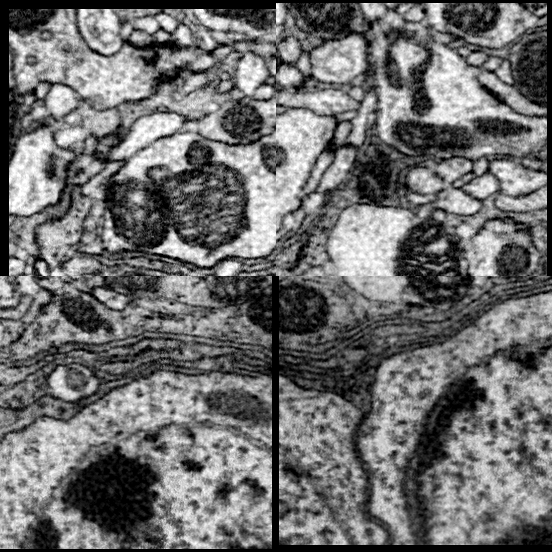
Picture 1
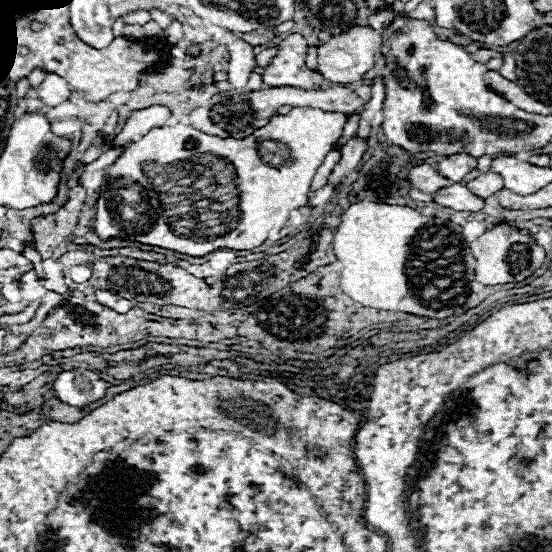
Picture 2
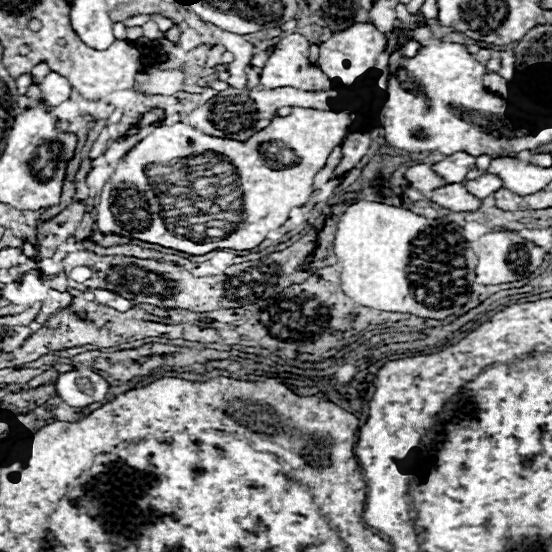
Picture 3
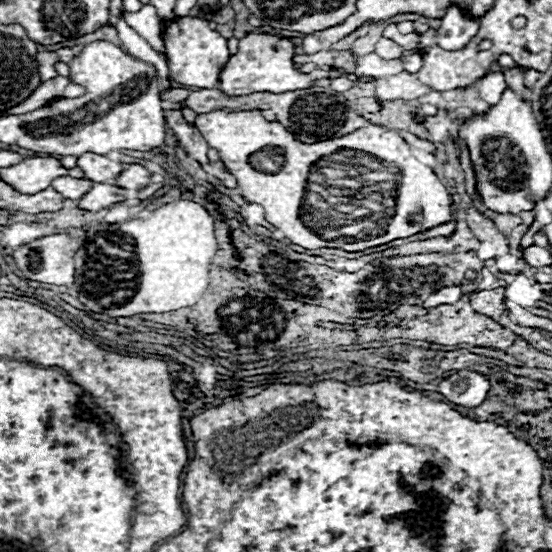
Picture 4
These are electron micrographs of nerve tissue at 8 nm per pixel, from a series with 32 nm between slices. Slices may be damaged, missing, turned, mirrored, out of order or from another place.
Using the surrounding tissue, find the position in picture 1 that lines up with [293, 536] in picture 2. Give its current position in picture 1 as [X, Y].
[296, 529]

